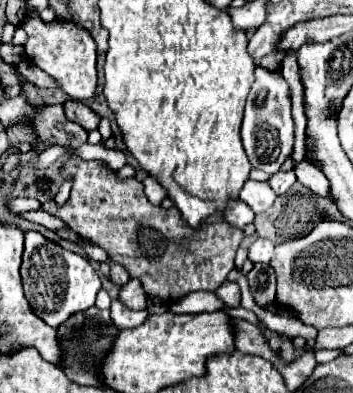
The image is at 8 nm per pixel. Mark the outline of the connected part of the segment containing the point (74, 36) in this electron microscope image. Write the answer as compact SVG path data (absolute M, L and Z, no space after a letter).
M29 16L23 24L23 30L29 34L25 44L25 56L51 78L57 80L59 88L67 92L73 100L89 100L97 88L97 48L91 34L77 24L41 22L39 16Z

